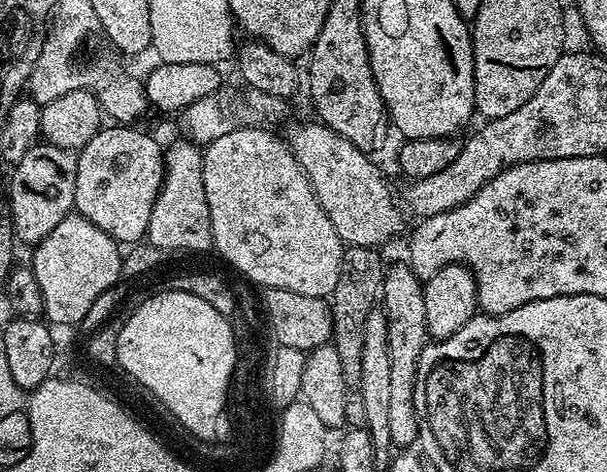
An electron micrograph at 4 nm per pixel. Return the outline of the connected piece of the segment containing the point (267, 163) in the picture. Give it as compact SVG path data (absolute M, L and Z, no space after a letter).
M267 127L238 128L223 134L220 138L210 142L202 152L204 169L202 170L202 182L206 186L206 206L210 206L210 226L212 227L212 243L215 251L220 251L220 256L232 268L237 268L242 275L254 283L260 284L261 289L277 288L278 290L294 290L294 294L306 294L307 296L331 297L334 286L338 286L338 270L342 266L345 245L340 236L334 230L330 218L326 218L326 210L318 202L306 174L300 168L300 163L294 158L292 149L283 139L280 140L272 132L267 132Z

